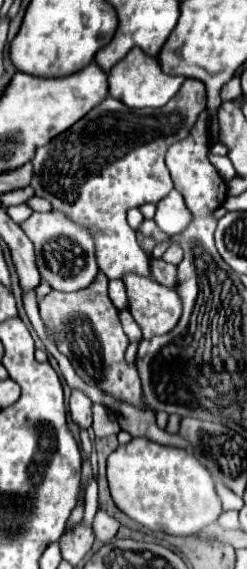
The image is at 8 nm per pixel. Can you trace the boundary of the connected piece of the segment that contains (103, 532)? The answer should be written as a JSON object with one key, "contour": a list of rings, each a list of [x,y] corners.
{"contour":[[[98,509],[92,527],[94,527],[94,535],[96,535],[96,539],[100,539],[102,543],[108,543],[108,541],[114,539],[114,535],[116,535],[120,523],[118,523],[114,517],[110,517],[106,511]]]}

